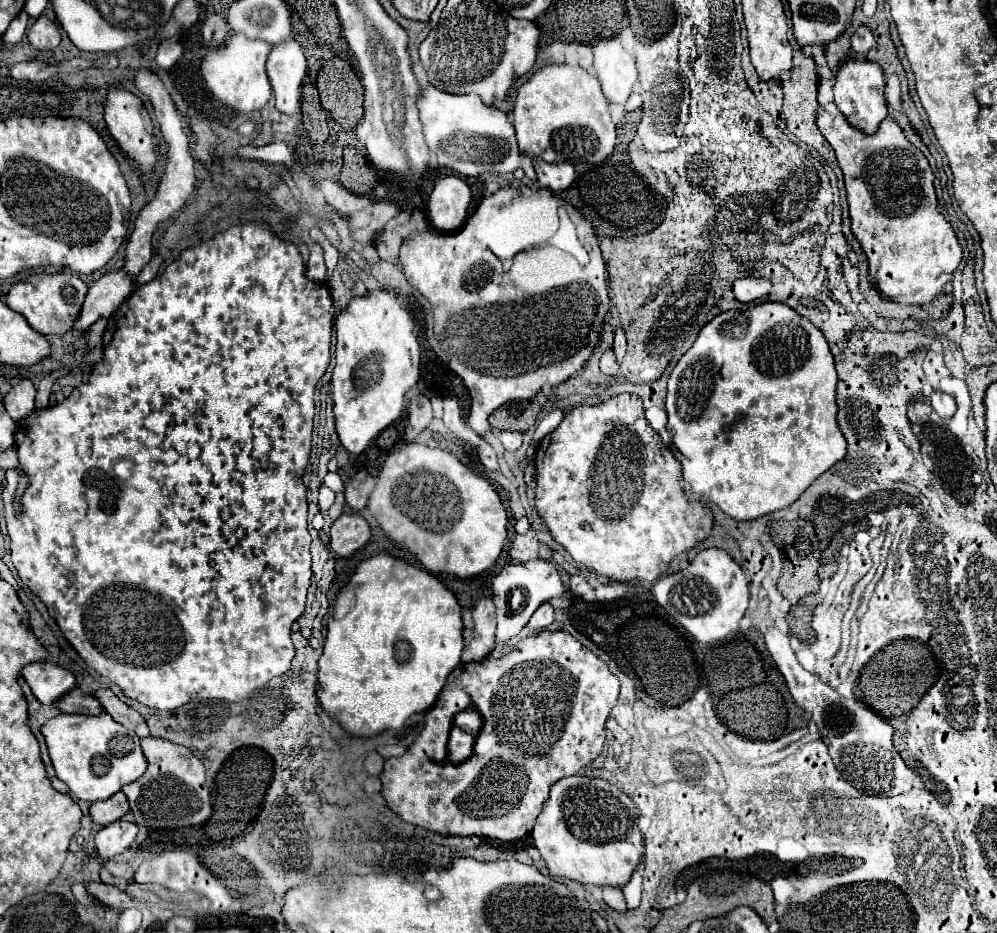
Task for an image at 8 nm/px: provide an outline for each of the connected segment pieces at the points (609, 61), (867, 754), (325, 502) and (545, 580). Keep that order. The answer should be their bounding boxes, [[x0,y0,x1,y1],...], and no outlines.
[[593,37,637,103],[765,627,915,797],[319,485,335,511],[493,559,571,643]]

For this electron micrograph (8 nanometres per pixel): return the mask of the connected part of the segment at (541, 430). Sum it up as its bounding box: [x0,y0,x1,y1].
[531,411,563,445]

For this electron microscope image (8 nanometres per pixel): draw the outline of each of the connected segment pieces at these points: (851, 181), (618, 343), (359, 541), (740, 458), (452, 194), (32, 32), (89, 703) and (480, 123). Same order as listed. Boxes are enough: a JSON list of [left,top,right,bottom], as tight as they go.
[[817,103,961,305],[613,327,625,363],[331,513,371,557],[667,303,847,521],[429,175,471,231],[27,15,61,51],[55,687,103,715],[417,85,535,181]]

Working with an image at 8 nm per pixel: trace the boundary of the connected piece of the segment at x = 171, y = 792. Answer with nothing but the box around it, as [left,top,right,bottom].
[123,737,213,829]

